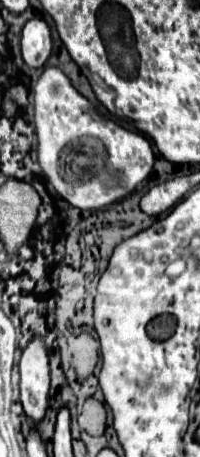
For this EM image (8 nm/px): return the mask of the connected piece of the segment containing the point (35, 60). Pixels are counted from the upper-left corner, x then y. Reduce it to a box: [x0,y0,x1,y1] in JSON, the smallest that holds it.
[21,19,51,67]

